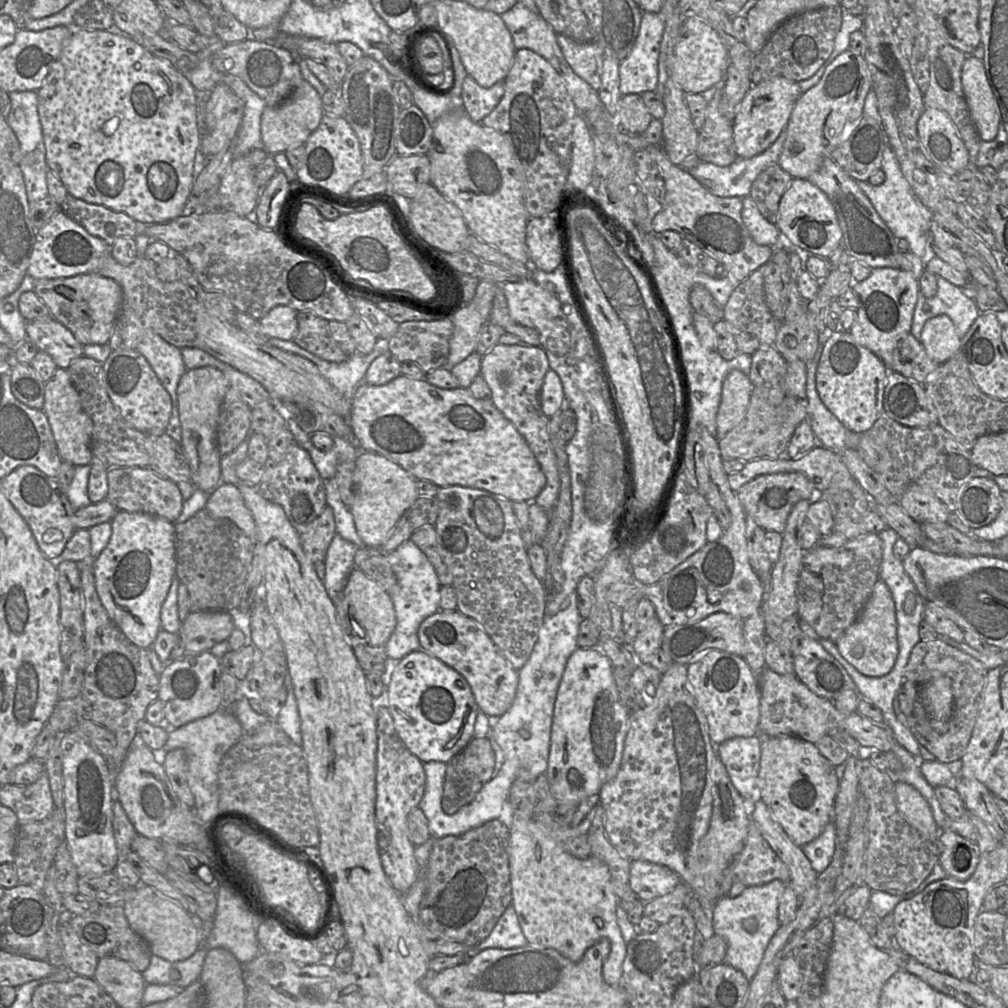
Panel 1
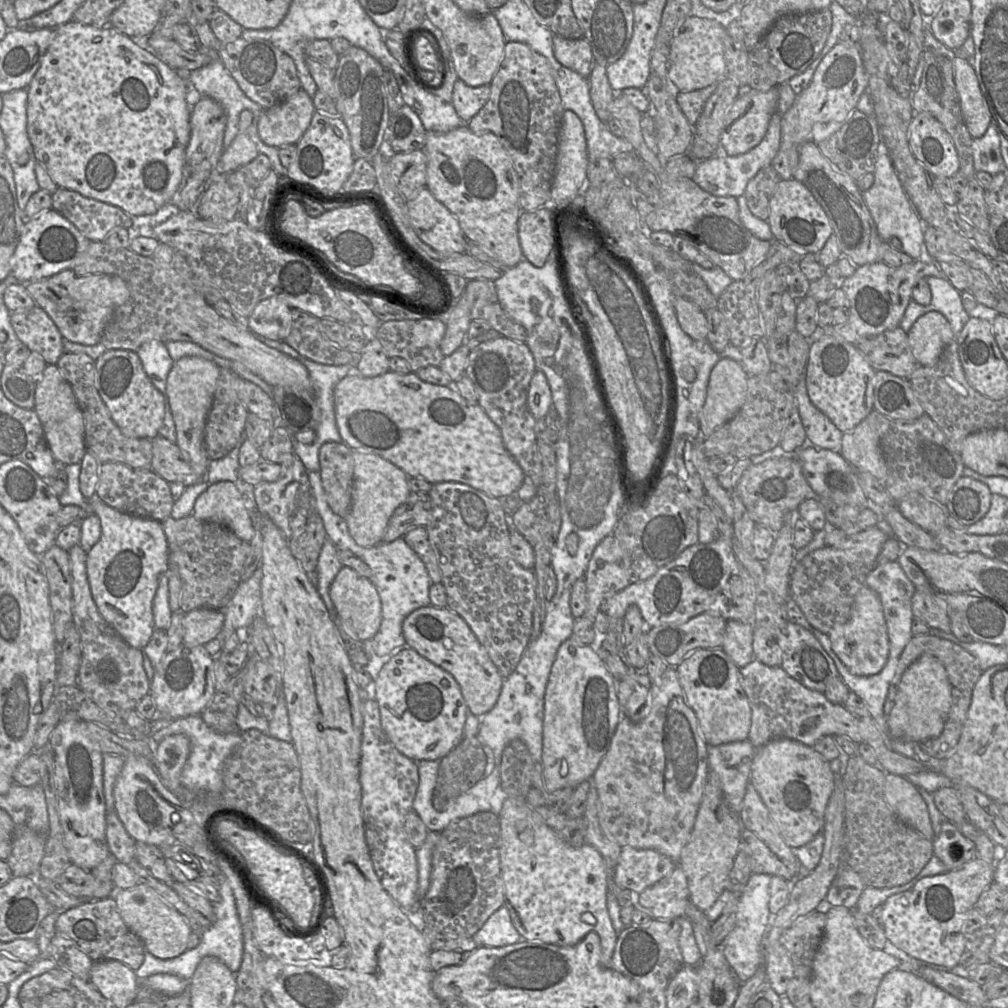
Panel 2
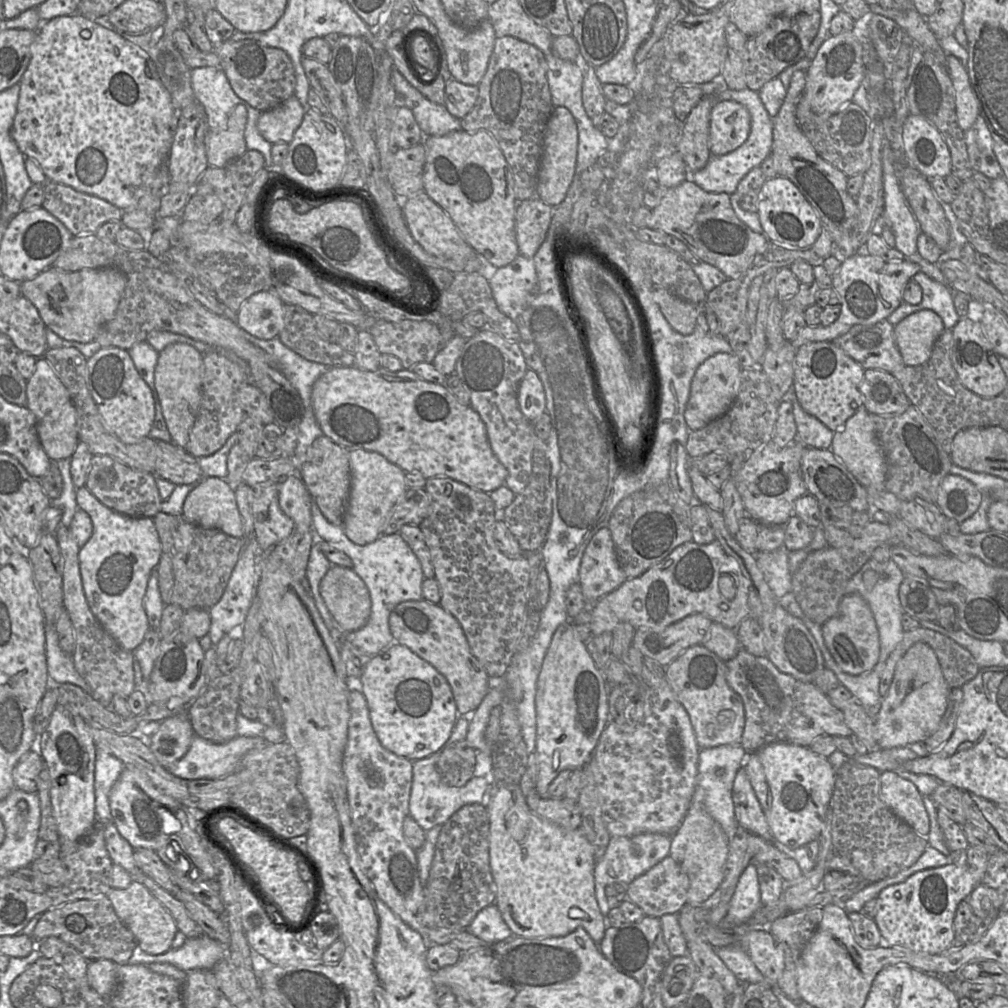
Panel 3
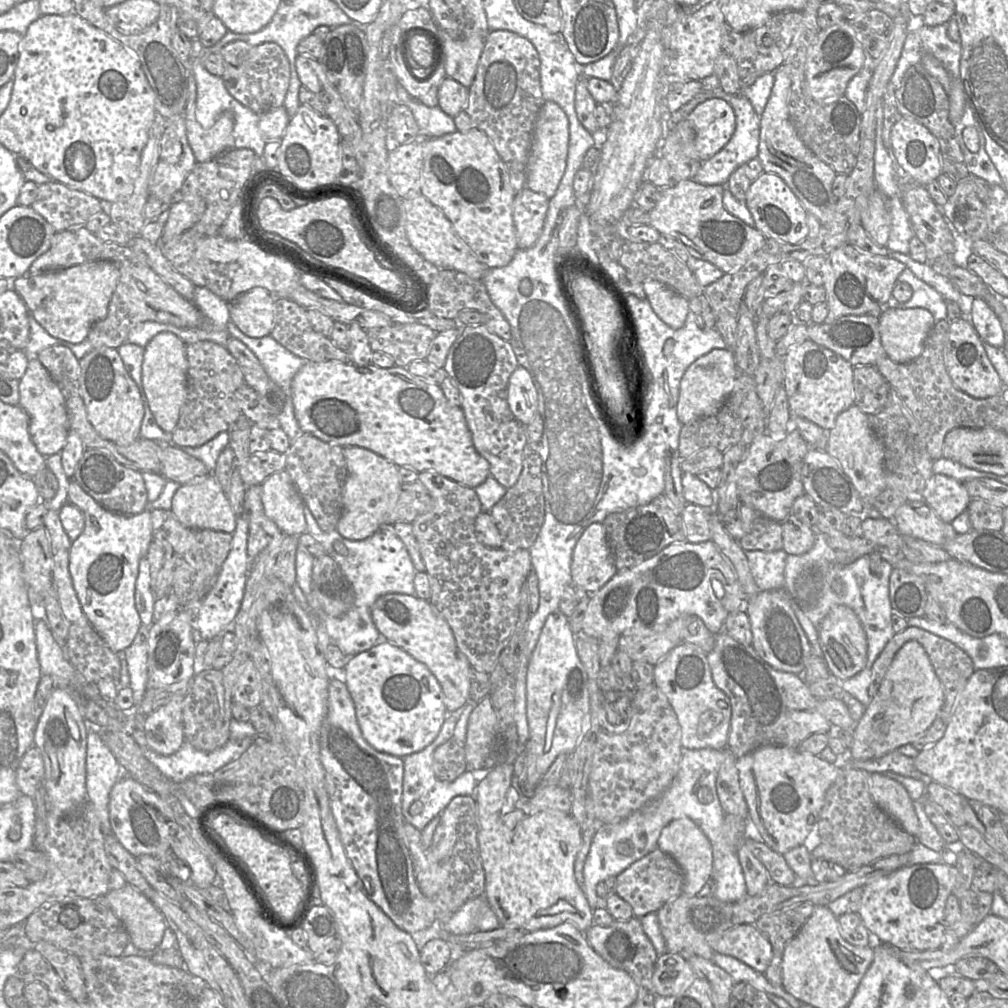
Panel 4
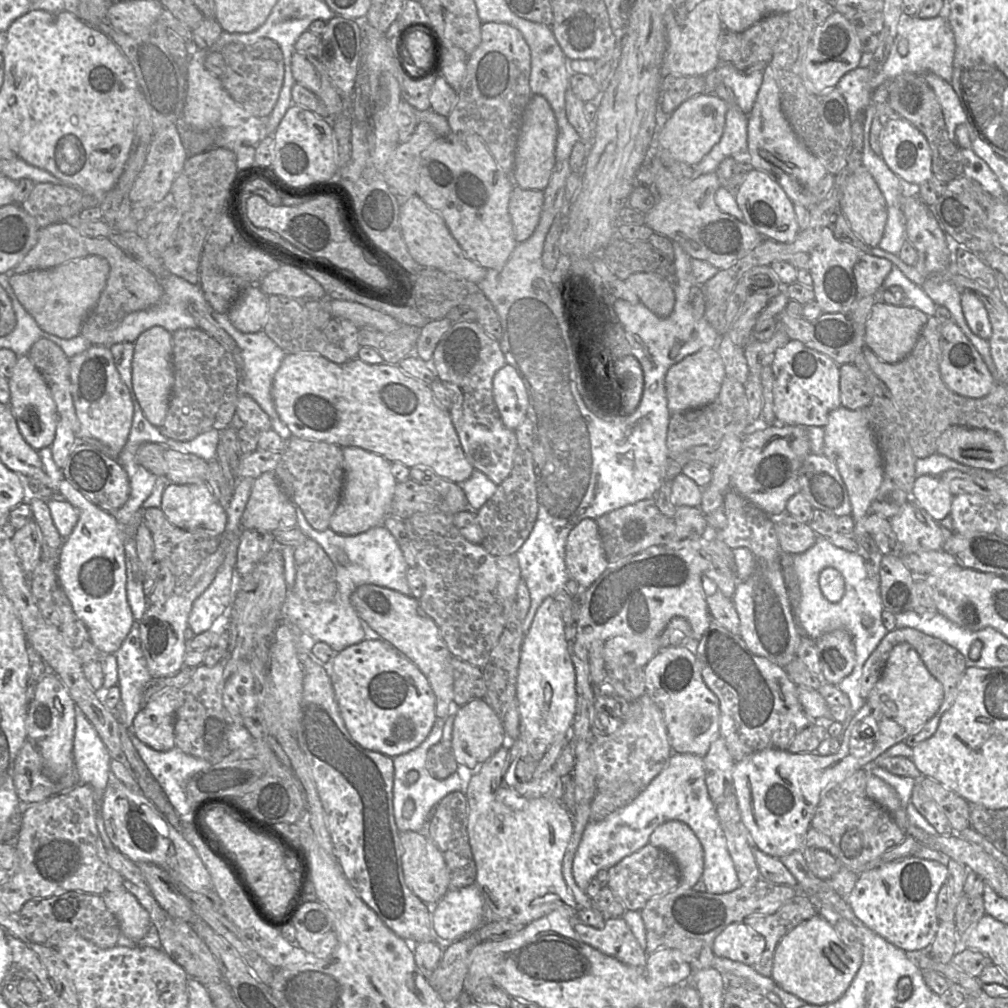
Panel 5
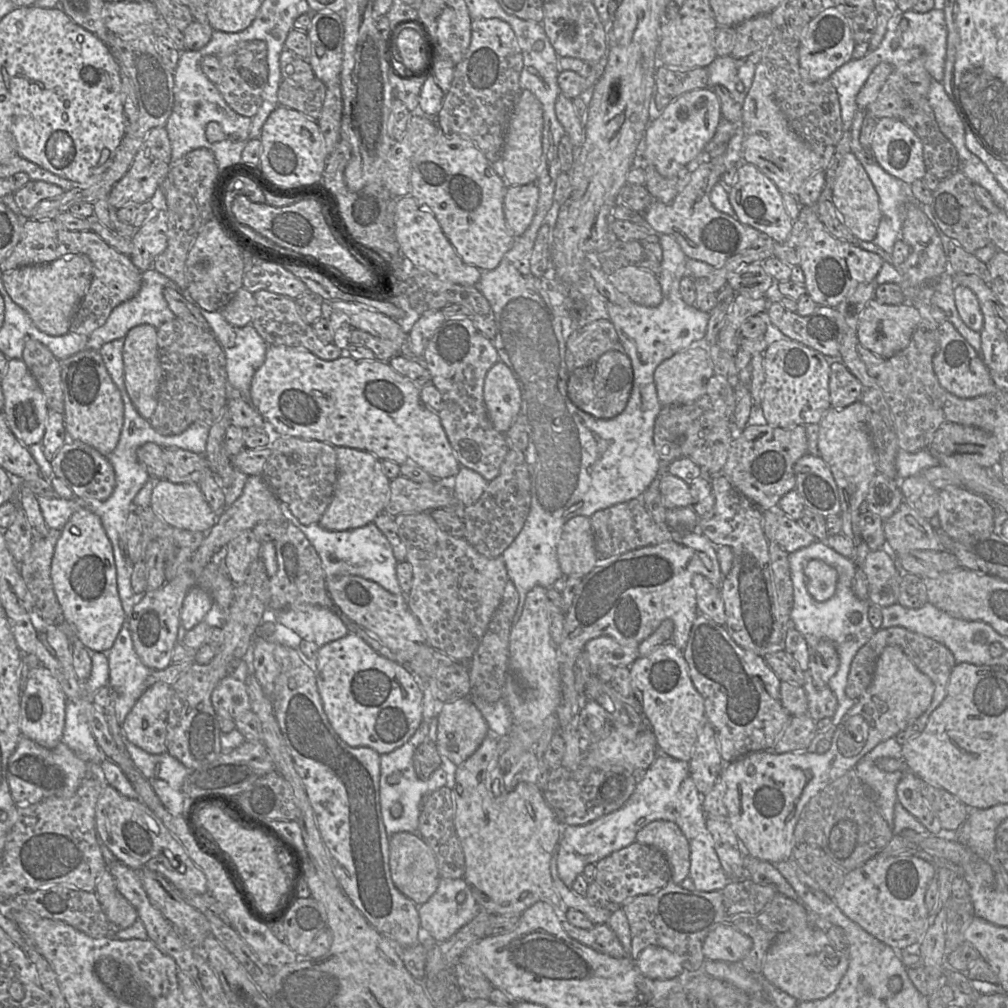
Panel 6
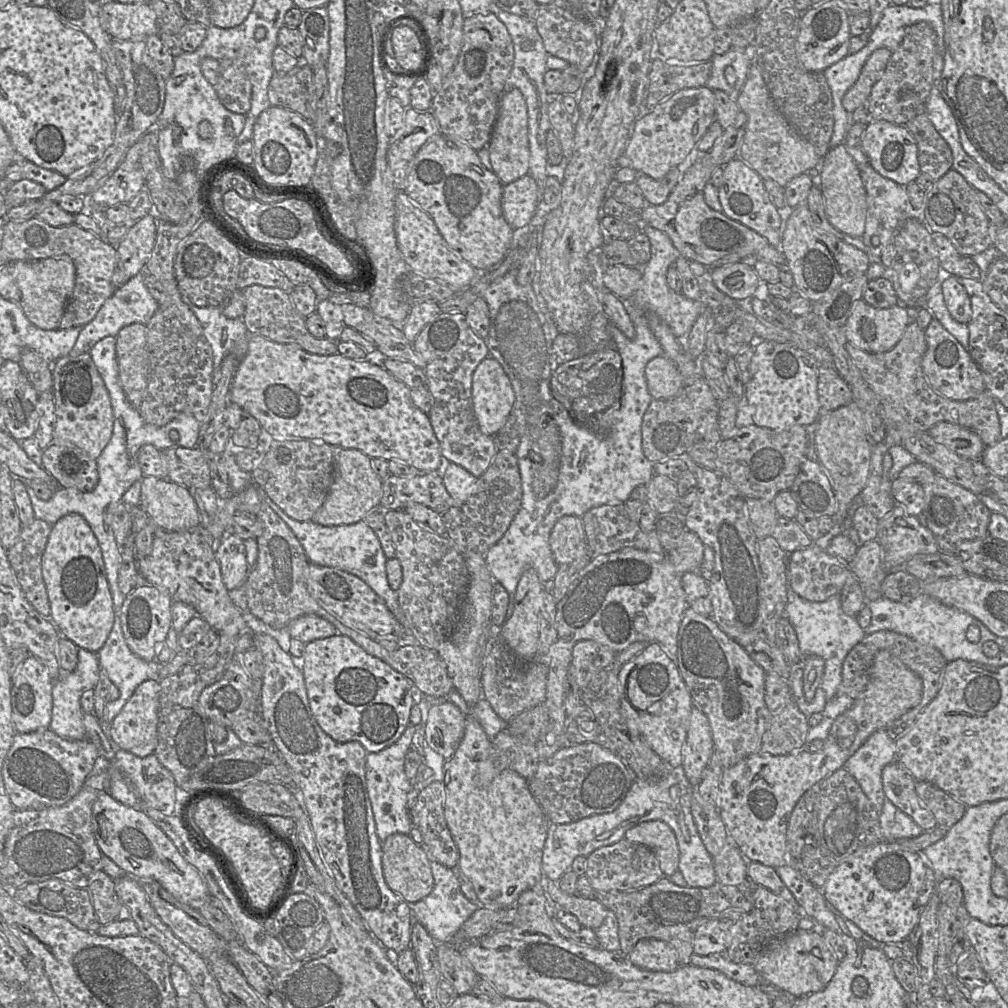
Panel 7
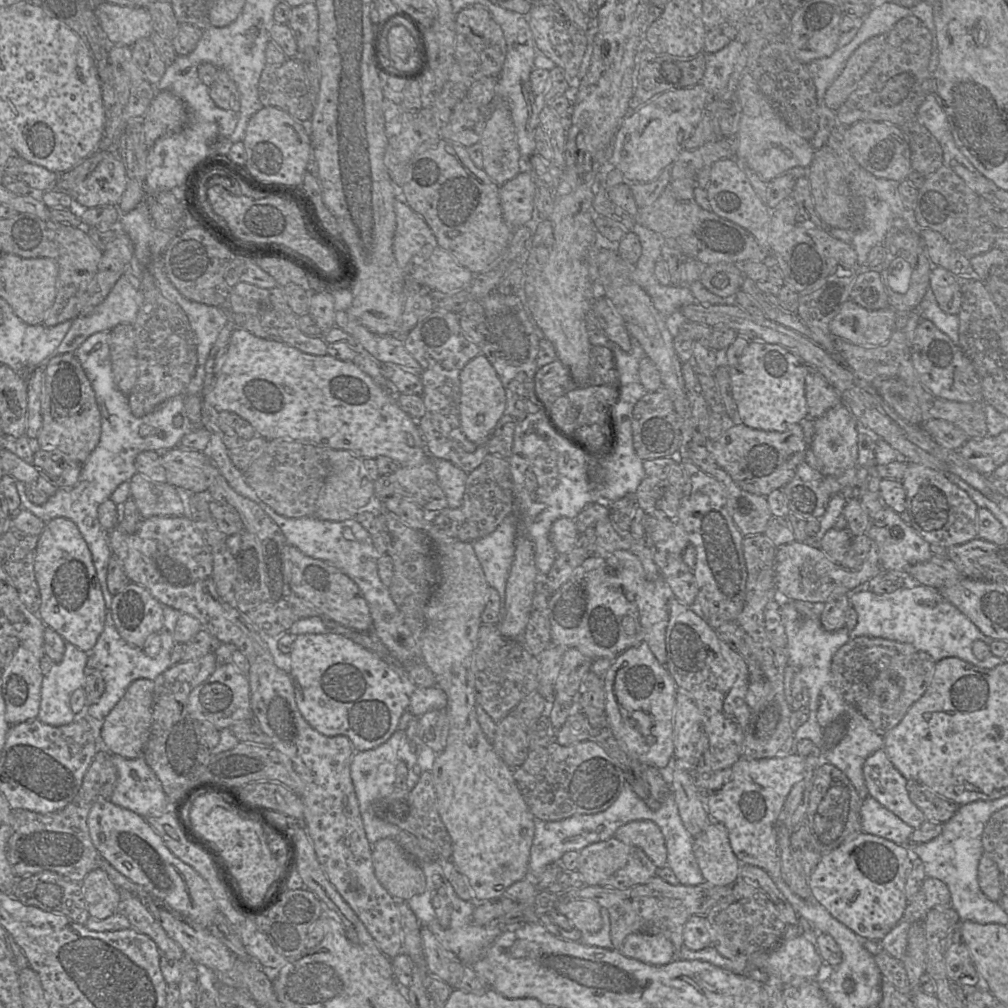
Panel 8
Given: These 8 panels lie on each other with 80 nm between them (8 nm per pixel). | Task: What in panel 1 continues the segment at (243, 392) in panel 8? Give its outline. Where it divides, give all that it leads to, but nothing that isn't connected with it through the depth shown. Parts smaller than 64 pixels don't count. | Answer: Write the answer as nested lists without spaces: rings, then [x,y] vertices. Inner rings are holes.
[[[400,375],[389,383],[382,386],[361,384],[352,399],[351,414],[348,419],[353,435],[361,450],[372,451],[384,456],[407,471],[415,479],[426,480],[438,487],[460,485],[474,489],[491,492],[502,499],[511,502],[533,502],[546,486],[546,477],[541,470],[534,454],[525,439],[517,431],[514,425],[493,405],[491,400],[479,400],[473,397],[466,388],[457,387],[452,390],[437,388],[428,384],[425,380],[414,380]]]

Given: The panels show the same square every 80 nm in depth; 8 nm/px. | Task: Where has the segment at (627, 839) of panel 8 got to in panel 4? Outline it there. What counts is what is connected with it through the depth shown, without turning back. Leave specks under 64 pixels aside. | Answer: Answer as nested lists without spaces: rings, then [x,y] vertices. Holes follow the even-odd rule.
[[[687,817],[672,820],[666,825],[659,836],[658,848],[670,855],[683,871],[683,893],[697,896],[703,887],[711,881],[713,873],[713,853],[709,839],[699,826]]]

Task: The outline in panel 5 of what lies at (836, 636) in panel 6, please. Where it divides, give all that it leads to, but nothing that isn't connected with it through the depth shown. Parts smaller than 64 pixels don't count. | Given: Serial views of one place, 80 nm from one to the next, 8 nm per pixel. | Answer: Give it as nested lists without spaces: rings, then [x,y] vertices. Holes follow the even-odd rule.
[[[818,536],[811,548],[803,553],[794,555],[792,559],[792,568],[800,589],[799,619],[808,636],[817,640],[827,632],[843,629],[850,633],[853,638],[856,652],[855,667],[847,677],[837,684],[839,689],[850,700],[852,718],[867,702],[860,692],[860,678],[864,663],[888,633],[882,622],[884,606],[881,599],[879,581],[881,558],[870,558],[875,566],[875,577],[873,579],[868,577],[865,569],[865,559],[860,553],[849,552],[839,548],[833,545],[828,538]],[[826,567],[837,569],[844,578],[845,592],[838,602],[828,601],[820,590],[818,583],[819,574]]]

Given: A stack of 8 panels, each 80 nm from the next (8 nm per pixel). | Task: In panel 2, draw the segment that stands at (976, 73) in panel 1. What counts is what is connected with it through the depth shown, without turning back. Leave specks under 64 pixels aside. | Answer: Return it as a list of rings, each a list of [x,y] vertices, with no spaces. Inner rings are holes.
[[[954,59],[954,82],[967,129],[973,138],[984,135],[992,115],[982,94],[975,70],[966,59]]]

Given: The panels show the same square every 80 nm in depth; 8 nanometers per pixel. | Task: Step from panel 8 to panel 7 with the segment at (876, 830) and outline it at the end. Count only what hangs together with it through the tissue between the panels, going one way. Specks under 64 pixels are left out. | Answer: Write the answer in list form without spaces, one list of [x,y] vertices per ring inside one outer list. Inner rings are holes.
[[[887,799],[879,813],[879,821],[882,835],[887,842],[917,837],[924,832],[912,818]]]

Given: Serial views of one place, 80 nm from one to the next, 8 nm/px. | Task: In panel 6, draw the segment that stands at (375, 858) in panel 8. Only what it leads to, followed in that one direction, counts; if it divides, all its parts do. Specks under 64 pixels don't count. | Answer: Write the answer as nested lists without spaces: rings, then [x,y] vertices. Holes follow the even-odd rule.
[[[399,832],[389,837],[389,867],[397,889],[418,906],[436,892],[441,879],[433,850],[417,833]]]

